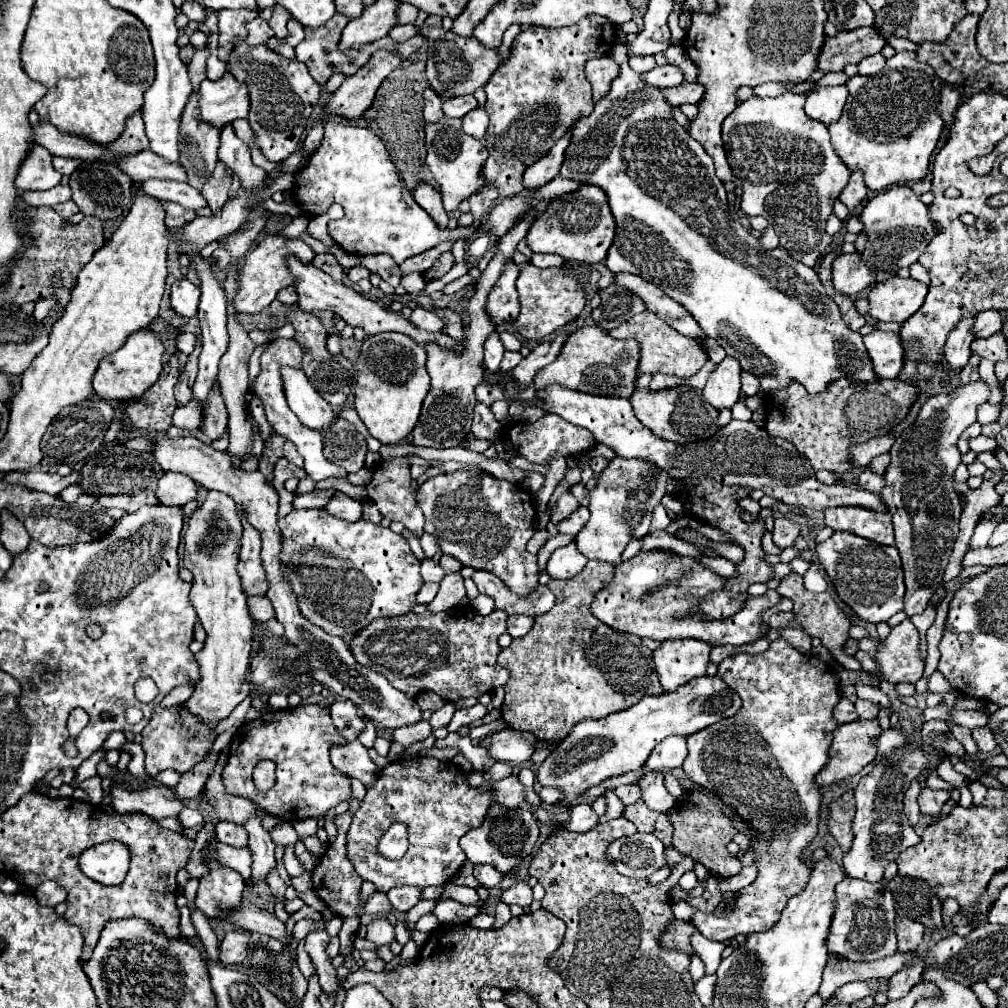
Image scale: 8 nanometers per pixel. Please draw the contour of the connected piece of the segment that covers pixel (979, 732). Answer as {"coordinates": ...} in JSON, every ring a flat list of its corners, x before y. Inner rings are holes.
{"coordinates":[[985,727,973,729,973,739,975,739,975,743,977,743,977,747,979,747,981,753,993,753,993,749,997,747,991,729,985,729]]}

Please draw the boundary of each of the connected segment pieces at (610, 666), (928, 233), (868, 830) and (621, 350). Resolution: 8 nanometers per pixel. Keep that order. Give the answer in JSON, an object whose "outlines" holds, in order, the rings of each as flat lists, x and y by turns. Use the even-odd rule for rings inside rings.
{"outlines":[[[589,561,587,567,575,575,573,579,563,581,549,581,549,589,557,597,555,607,535,617,533,629,519,639,513,639,513,643,499,651,497,663,505,669,509,669,511,677,505,683,505,701,501,707,501,715,507,721,509,727,517,731,533,731,539,739,565,739,565,735,583,719,603,719,611,713,623,711,631,705,635,705,645,695,659,695,663,693,663,687,659,685,655,667,653,667,653,653,647,649,639,637,629,633,619,633,615,629,609,629,599,619,593,617,589,611,589,605,593,601,593,595,603,589,609,579,613,577,613,565,607,565,603,561],[579,633,581,651,569,651,569,635]],[[893,185,891,189,879,193,875,199,867,203,861,213,861,221,865,225,865,233,869,235,863,261,875,273,875,283,887,281,895,277,899,269,911,267,925,253,929,241,941,229,931,217,929,207,921,203,921,199,905,185]],[[909,739,907,745,895,749,891,755,883,757,869,775,861,777,855,787,857,813,853,819,853,847,845,855,843,865,847,877,877,883,883,879,883,871,891,861,897,861,899,853,911,845,917,845,921,837,907,825,907,815,903,813,903,793,915,779,925,779,929,775,929,761,923,745]],[[583,325,569,335,559,357,535,375,535,387,545,389,547,385,559,383,563,387,591,395,629,399,635,391,639,357,641,349,635,339,613,339,607,331,599,329,597,325]]]}

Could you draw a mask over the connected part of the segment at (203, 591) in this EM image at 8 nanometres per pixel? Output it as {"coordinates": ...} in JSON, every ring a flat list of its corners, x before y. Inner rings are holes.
{"coordinates":[[209,491,203,505,189,517,183,535,185,553,183,563,193,573,195,583,189,599,207,631,205,647,195,655,199,665,199,683,185,707,201,721,223,721,249,695,249,651,253,623,247,613,245,595,237,575,237,561,241,549,241,519,235,503,225,493]]}

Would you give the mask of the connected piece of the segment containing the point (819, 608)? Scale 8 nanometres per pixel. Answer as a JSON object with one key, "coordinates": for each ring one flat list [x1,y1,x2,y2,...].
{"coordinates":[[789,573,785,579,781,579,781,585,777,587,777,593,779,595,785,595,793,601,793,615,795,615,795,621,801,623,803,631,809,635,809,637,819,637,821,643,831,649,833,657,845,667,845,669,853,669,853,671,859,671,861,669,861,663,855,659,855,657,849,657,845,655,845,651,841,649,843,643,849,639,847,637,847,631,851,627,851,621,849,617,839,609,839,605,835,603,835,599,829,595,829,593,807,593,807,589,803,589,803,577,797,575,797,573]]}

